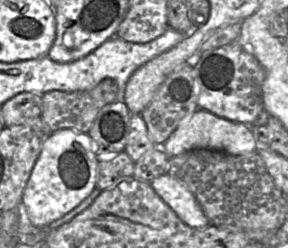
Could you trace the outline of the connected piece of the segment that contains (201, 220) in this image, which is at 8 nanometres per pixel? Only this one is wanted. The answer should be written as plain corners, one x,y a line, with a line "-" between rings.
169,174
161,175
150,182
158,196
188,226
203,229
210,222
195,195

